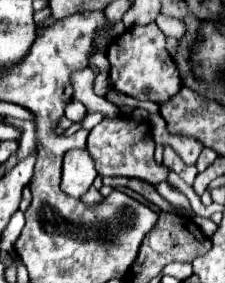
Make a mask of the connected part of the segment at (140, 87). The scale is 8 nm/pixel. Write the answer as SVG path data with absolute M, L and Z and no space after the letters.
M154 22L146 26L132 26L120 34L114 44L108 46L106 56L110 60L110 80L114 88L136 100L156 98L156 102L162 104L182 88L178 70L164 46L164 34Z

